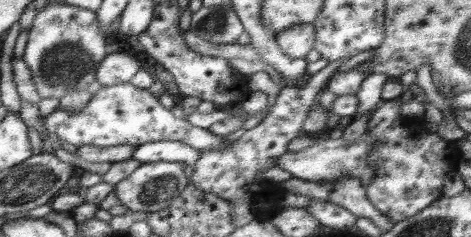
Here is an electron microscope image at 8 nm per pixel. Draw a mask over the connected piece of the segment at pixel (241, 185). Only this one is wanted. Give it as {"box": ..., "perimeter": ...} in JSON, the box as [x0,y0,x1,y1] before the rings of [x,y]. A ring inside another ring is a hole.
{"box":[187,60,347,219],"perimeter":[[[347,60],[330,62],[325,68],[309,76],[304,86],[287,85],[282,88],[263,120],[256,127],[248,129],[229,149],[199,151],[201,155],[193,165],[193,175],[187,179],[187,185],[195,184],[203,191],[213,191],[231,203],[249,203],[257,219],[270,219],[275,213],[283,210],[279,202],[287,191],[280,183],[261,179],[260,173],[275,166],[273,162],[277,157],[287,153],[289,142],[299,136],[301,125],[305,125],[305,118],[309,115],[309,108],[315,105],[315,95],[320,95],[325,90],[327,82],[337,73],[344,61]]]}

